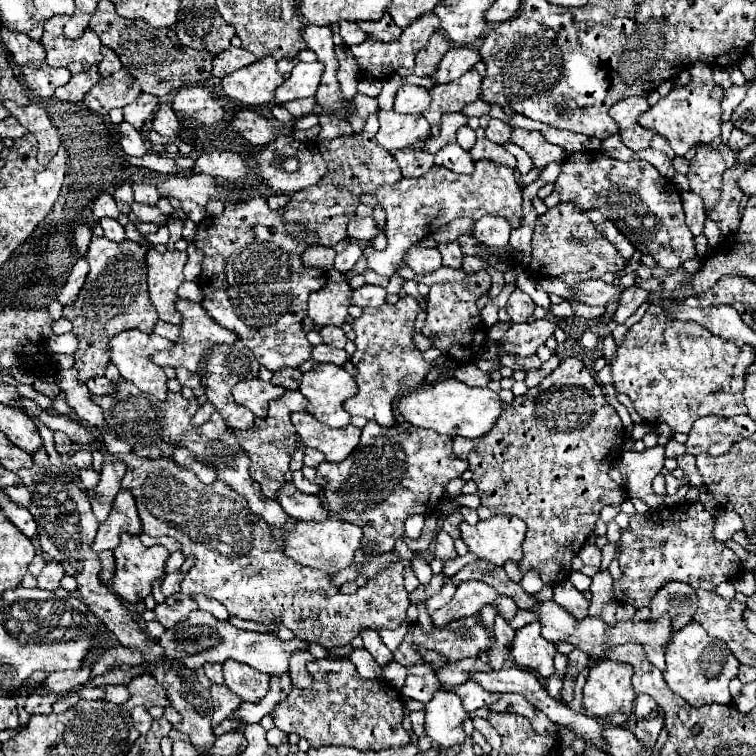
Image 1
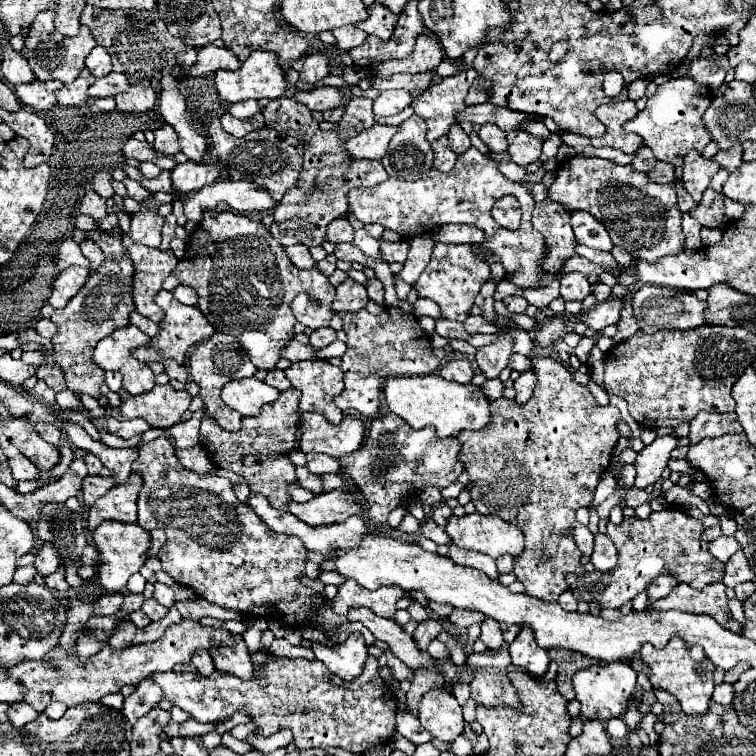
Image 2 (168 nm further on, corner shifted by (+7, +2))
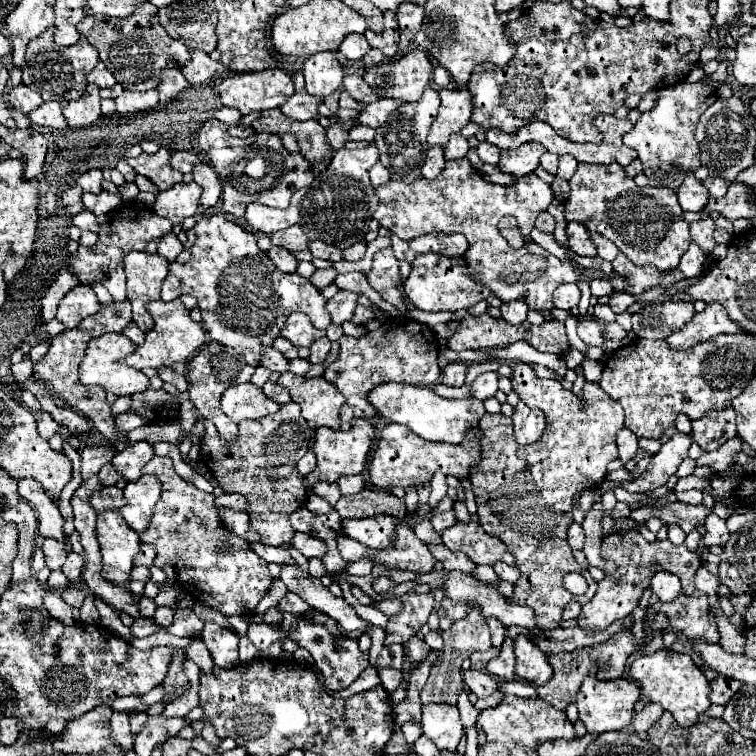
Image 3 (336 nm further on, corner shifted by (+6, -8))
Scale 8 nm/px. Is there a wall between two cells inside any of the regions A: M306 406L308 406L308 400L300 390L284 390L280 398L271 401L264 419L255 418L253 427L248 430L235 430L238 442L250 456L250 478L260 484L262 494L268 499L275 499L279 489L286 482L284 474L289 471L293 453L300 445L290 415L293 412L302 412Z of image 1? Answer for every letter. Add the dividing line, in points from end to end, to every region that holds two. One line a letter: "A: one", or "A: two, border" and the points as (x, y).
A: one

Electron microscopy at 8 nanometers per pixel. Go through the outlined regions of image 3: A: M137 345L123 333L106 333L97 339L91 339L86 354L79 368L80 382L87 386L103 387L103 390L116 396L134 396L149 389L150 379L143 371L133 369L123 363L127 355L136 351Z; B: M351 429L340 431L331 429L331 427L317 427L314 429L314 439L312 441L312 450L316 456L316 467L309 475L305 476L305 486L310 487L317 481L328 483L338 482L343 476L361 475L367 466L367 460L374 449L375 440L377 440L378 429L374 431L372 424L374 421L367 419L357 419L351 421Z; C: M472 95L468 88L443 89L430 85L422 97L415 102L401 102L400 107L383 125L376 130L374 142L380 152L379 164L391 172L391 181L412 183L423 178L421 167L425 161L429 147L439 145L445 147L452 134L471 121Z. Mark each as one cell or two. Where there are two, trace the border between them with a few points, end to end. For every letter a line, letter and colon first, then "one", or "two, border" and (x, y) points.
A: one
B: one
C: two, border (438, 89), (439, 104), (437, 112), (429, 125), (426, 135), (426, 141), (429, 146)

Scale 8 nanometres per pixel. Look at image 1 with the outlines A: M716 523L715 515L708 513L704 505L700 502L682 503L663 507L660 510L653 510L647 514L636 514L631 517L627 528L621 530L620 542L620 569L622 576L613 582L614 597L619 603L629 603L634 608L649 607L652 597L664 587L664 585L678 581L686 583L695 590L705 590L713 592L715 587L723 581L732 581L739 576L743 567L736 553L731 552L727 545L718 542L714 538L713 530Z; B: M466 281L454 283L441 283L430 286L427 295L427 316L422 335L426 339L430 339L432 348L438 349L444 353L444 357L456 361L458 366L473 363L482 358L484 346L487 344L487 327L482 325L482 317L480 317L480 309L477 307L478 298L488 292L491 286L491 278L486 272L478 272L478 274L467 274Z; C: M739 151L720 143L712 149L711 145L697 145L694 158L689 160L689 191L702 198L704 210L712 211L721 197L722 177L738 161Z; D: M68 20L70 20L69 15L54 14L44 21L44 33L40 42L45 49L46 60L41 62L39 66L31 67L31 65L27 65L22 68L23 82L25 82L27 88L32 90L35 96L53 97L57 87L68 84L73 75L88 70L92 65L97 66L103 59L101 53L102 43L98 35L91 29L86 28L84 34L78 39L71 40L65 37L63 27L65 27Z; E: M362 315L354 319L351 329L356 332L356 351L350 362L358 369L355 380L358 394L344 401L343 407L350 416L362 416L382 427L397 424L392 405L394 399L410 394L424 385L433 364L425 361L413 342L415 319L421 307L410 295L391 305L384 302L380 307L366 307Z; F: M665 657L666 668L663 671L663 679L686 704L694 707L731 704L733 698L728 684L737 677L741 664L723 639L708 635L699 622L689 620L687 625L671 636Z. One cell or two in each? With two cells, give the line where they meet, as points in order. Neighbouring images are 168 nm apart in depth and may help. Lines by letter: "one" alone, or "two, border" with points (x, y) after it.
A: one
B: one
C: one
D: two, border (44, 62), (52, 66), (63, 66), (72, 75)
E: one
F: one

